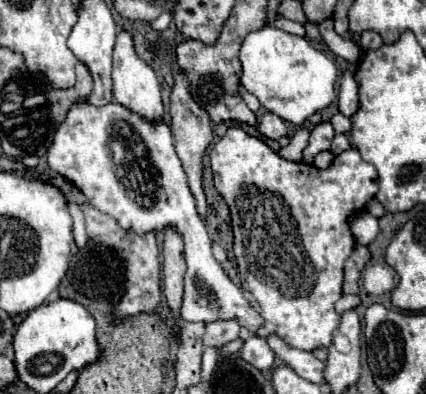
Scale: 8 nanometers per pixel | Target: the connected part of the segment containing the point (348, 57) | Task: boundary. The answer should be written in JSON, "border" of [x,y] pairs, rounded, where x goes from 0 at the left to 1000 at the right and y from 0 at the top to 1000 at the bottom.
{"border":[[[765,46],[765,56],[746,61],[746,71],[751,71],[751,86],[756,86],[756,96],[761,96],[765,117],[772,127],[779,127],[789,142],[808,147],[808,152],[812,152],[812,157],[822,157],[822,162],[836,162],[836,157],[845,152],[850,124],[829,104],[817,107],[786,81],[779,46]]]}

